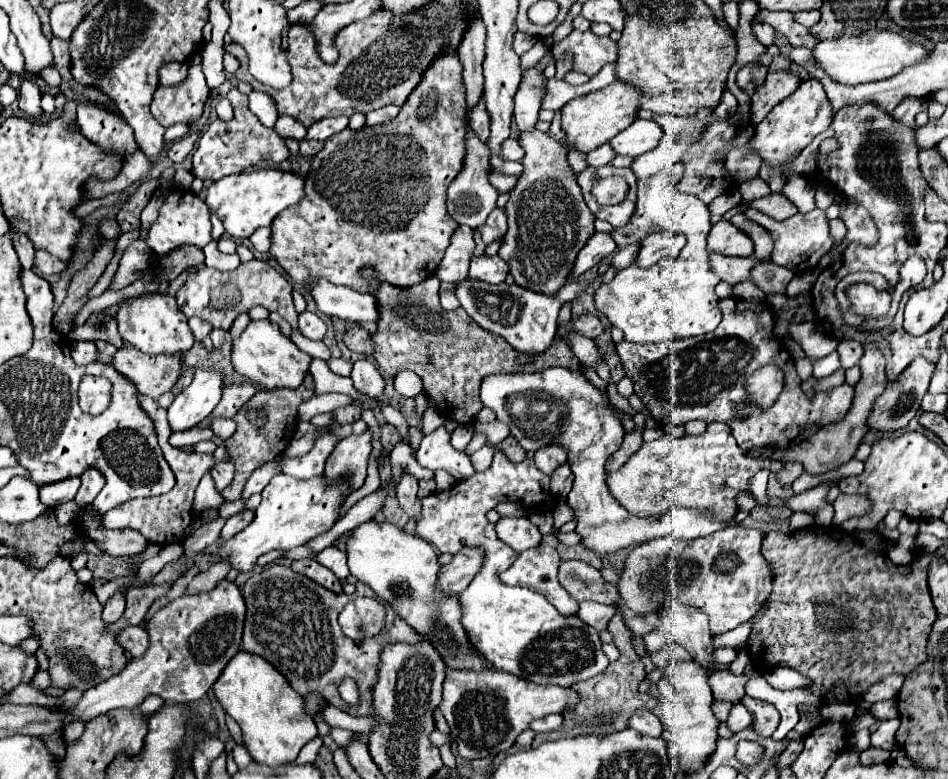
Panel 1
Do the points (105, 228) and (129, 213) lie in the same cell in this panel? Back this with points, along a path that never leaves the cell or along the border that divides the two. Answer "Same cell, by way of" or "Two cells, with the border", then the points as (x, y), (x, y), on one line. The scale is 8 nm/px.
Two cells, with the border (116, 219), (117, 222), (121, 225), (123, 233)

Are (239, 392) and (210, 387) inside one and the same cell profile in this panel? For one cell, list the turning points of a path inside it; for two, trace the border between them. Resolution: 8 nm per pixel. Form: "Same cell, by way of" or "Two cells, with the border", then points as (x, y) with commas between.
Two cells, with the border (199, 426), (202, 421), (205, 421), (212, 414), (216, 405), (221, 401), (222, 391), (225, 389), (227, 382)

